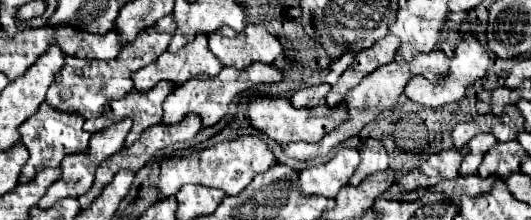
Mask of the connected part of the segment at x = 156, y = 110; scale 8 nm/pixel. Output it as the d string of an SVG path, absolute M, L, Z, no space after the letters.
M162 82L162 84L156 84L150 92L130 92L130 96L122 100L108 102L102 116L94 120L86 120L84 128L86 132L94 134L102 128L108 128L114 122L130 118L132 128L124 140L124 148L130 148L146 128L162 122L162 102L172 90L174 88L170 88L170 84Z

